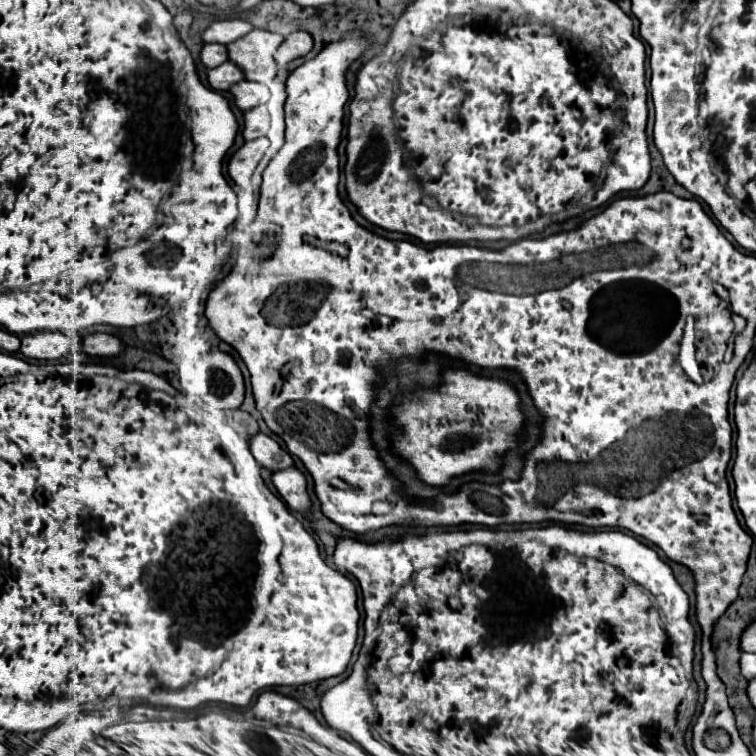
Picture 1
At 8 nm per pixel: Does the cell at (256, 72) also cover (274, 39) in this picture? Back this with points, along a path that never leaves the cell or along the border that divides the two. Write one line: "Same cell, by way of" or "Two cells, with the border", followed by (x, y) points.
Same cell, by way of (260, 56)

